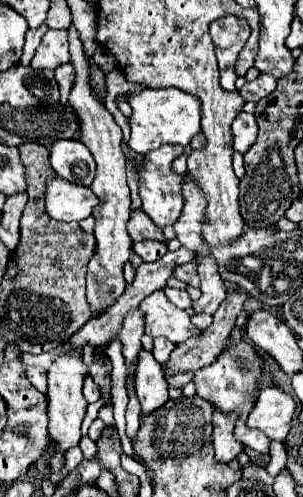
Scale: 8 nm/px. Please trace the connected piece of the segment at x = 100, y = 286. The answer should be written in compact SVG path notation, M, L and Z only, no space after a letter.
M74 23L68 27L68 43L70 43L70 63L74 65L74 71L76 71L76 79L68 97L68 105L76 111L76 117L80 117L80 141L92 151L96 165L98 165L96 179L90 185L94 195L98 195L100 199L100 205L92 213L96 217L94 237L96 237L98 249L96 249L96 255L88 263L88 303L94 315L98 315L116 297L120 297L126 287L122 267L130 257L130 245L132 245L132 239L126 231L126 221L130 217L130 189L126 183L126 157L120 147L122 129L116 125L114 115L104 107L104 103L94 93L94 87L90 83L92 63L90 63L90 57L84 53L84 45L80 41L80 35Z

